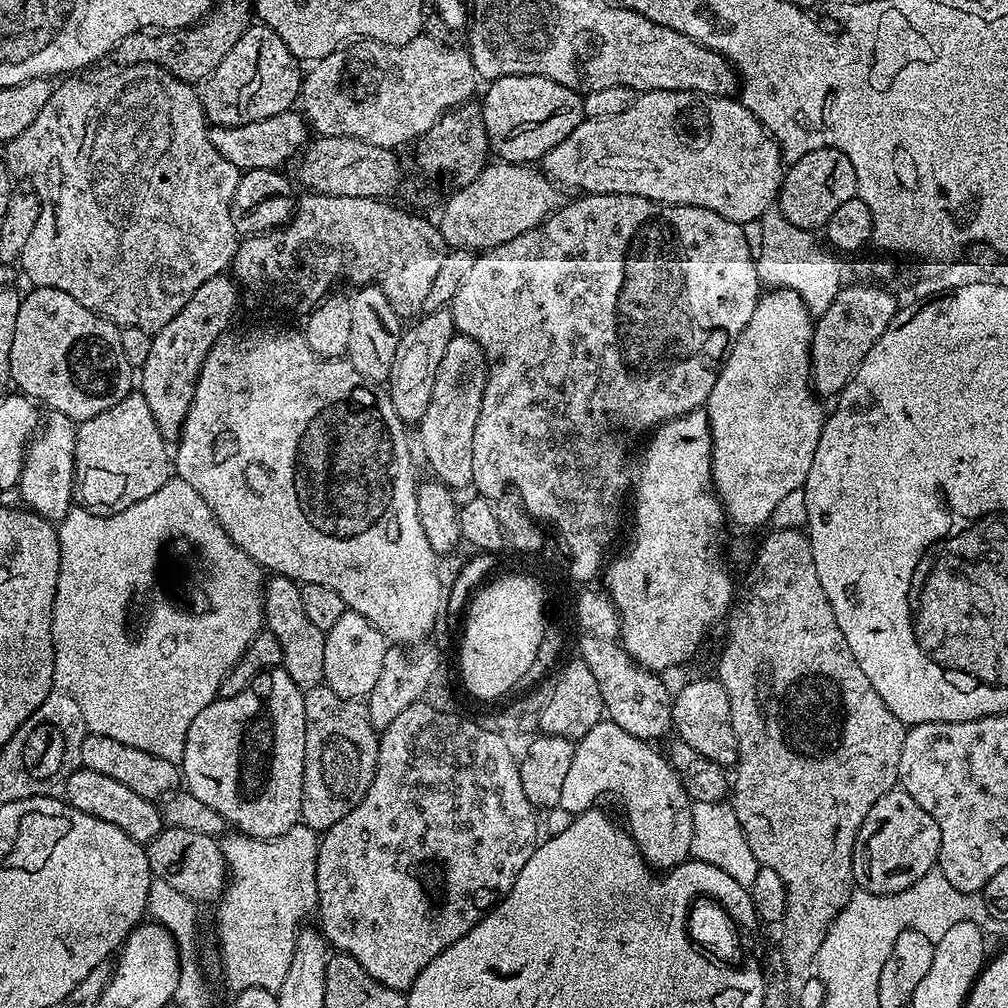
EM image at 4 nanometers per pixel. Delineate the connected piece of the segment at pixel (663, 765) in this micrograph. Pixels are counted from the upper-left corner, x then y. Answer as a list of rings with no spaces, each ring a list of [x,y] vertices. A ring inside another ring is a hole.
[[[605,718],[595,724],[585,736],[575,741],[576,753],[570,762],[570,770],[566,774],[566,785],[604,784],[608,792],[617,792],[624,803],[624,812],[628,815],[627,831],[644,860],[653,869],[671,870],[690,856],[690,838],[692,837],[692,804],[686,790],[678,778],[678,774],[668,764],[667,755],[656,748],[651,748],[647,739],[632,736],[617,724]]]

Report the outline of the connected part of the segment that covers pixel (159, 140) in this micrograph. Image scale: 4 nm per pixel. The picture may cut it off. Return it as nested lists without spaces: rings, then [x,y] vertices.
[[[154,63],[130,65],[116,71],[118,72],[105,80],[83,80],[83,75],[80,74],[61,79],[61,84],[57,83],[53,87],[46,106],[42,106],[42,114],[38,114],[38,118],[34,118],[34,122],[30,122],[30,126],[26,126],[22,134],[7,141],[6,163],[13,177],[20,181],[28,180],[31,176],[40,176],[40,220],[31,230],[26,246],[22,247],[18,268],[20,272],[24,271],[29,285],[62,290],[62,294],[70,294],[74,302],[82,302],[86,310],[97,312],[111,324],[120,328],[141,328],[149,334],[155,334],[182,310],[200,286],[208,279],[221,275],[231,265],[238,243],[238,230],[232,224],[229,204],[242,172],[226,162],[226,158],[222,158],[218,150],[214,150],[208,137],[204,106],[193,85],[185,84],[183,80]]]

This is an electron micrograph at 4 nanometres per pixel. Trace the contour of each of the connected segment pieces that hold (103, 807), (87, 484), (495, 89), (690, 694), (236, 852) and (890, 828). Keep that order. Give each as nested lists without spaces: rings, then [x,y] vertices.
[[[77,767],[77,772],[69,771],[62,781],[62,796],[70,806],[82,810],[82,814],[90,814],[94,818],[102,818],[102,822],[110,822],[110,826],[118,826],[118,830],[134,838],[139,844],[147,845],[165,827],[159,807],[153,801],[142,798],[142,794],[134,794],[130,786],[122,786],[115,778],[106,774],[98,774],[98,770]]]
[[[130,394],[110,406],[110,410],[79,421],[73,458],[75,503],[102,516],[121,512],[142,502],[142,498],[150,498],[154,490],[162,490],[174,472],[169,445],[140,394]]]
[[[503,76],[487,85],[488,93],[482,99],[484,125],[488,135],[488,147],[501,161],[510,164],[527,164],[543,161],[544,155],[562,143],[586,118],[581,93],[567,88],[550,78],[541,76]]]
[[[719,679],[692,680],[682,685],[672,701],[672,726],[675,735],[684,740],[686,746],[694,746],[702,758],[710,758],[715,764],[735,765],[738,738],[730,718],[730,698]]]
[[[301,822],[273,840],[228,835],[221,835],[218,840],[229,874],[218,904],[224,972],[232,990],[265,988],[279,993],[286,970],[290,970],[300,919],[316,899],[318,832]]]
[[[902,790],[882,794],[882,798],[870,806],[870,814],[866,814],[860,833],[856,836],[856,847],[852,849],[855,883],[875,896],[892,896],[909,888],[918,882],[918,878],[933,871],[939,859],[938,822],[934,822],[934,818]]]

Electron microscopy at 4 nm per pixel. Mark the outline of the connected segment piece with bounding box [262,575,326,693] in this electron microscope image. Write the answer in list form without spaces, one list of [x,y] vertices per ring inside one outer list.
[[[289,576],[271,577],[269,584],[265,583],[262,588],[262,604],[264,600],[264,620],[267,631],[278,638],[284,655],[282,667],[284,671],[294,678],[294,682],[305,693],[312,688],[321,687],[324,684],[324,659],[326,658],[326,646],[324,637],[326,633],[318,630],[310,618],[306,618],[306,609],[302,606],[302,594],[300,584],[291,580]]]

